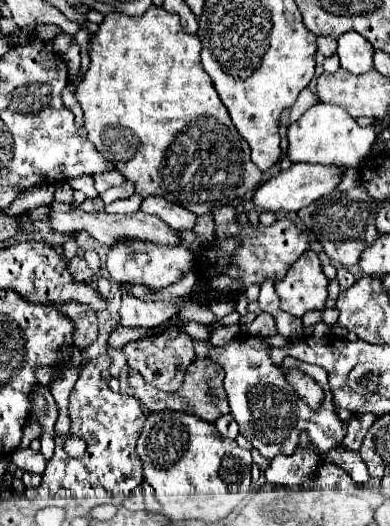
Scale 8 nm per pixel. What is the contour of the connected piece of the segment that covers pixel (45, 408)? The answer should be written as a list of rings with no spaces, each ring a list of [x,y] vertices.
[[[40,385],[32,395],[32,417],[44,427],[44,435],[42,435],[42,443],[44,443],[44,453],[50,453],[50,459],[54,455],[54,423],[58,419],[58,405],[54,403],[54,397],[50,393],[50,387]]]

